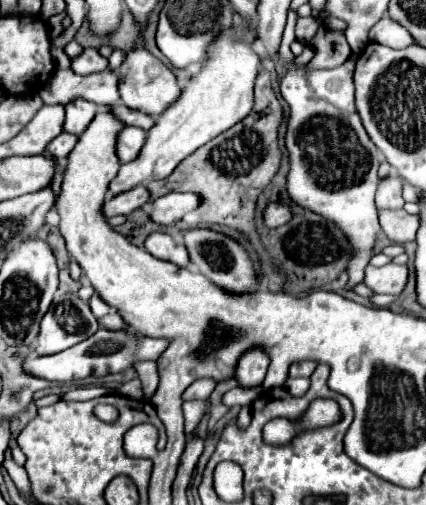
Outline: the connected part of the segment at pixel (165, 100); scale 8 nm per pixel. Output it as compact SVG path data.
M142 36L134 42L134 48L128 50L126 56L134 56L134 58L130 58L132 60L132 78L120 80L120 86L118 86L120 98L124 100L124 104L128 108L142 110L142 112L148 112L150 116L158 118L164 112L164 108L168 108L172 102L178 100L178 96L182 92L180 86L178 86L178 82L176 82L176 76L172 74L172 70L168 70L166 64L162 64L156 56L152 56L144 48L144 38Z

